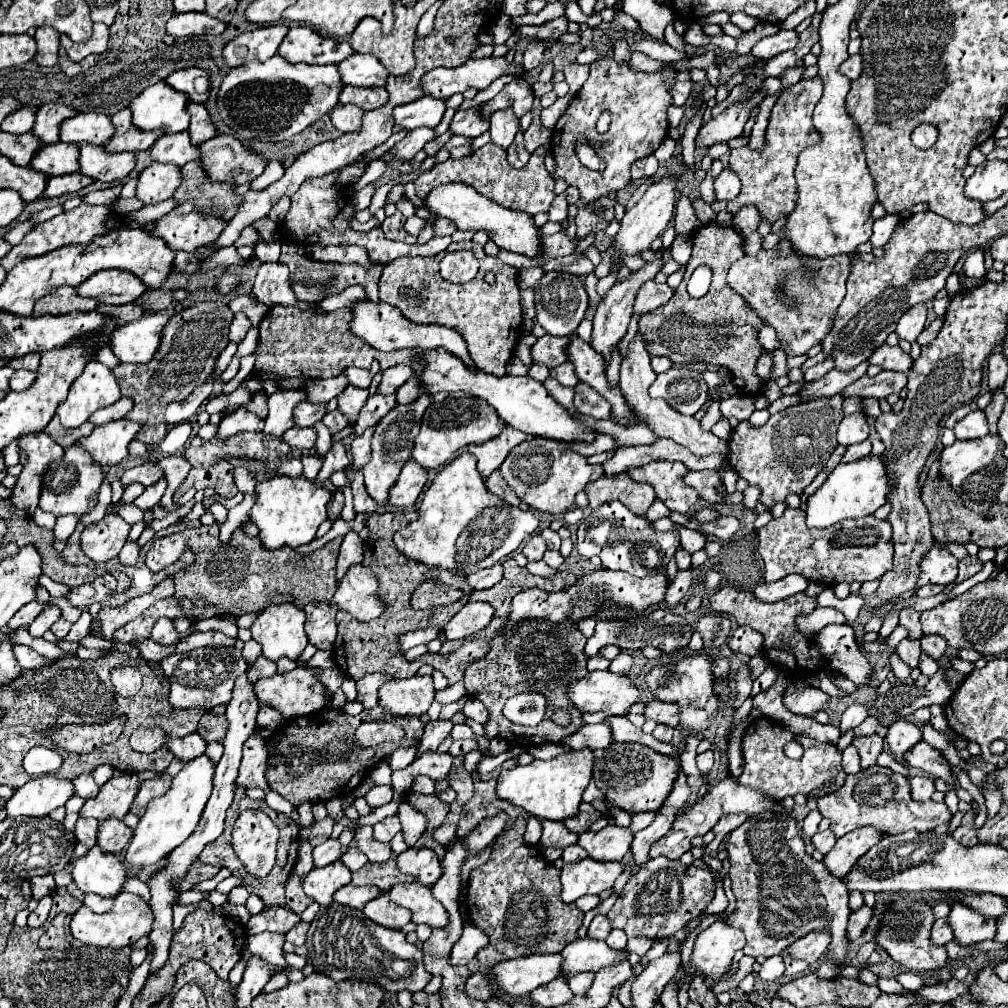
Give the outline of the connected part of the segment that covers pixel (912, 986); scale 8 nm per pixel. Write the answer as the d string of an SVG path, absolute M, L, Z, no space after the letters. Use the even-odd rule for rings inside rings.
M900 973L898 977L896 977L896 981L906 989L906 991L916 991L916 989L920 989L920 987L924 987L922 985L922 977L918 975L918 973Z

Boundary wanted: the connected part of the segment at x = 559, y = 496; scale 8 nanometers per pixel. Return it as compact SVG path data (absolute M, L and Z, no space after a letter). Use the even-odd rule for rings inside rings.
M534 437L516 445L502 463L500 473L514 489L514 493L522 499L522 503L550 515L560 515L572 509L576 493L604 475L602 465L588 465L586 457L582 457L568 445L544 437Z

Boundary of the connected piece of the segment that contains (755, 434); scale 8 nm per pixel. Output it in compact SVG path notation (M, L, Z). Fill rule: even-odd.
M834 395L788 407L776 415L770 415L768 423L762 427L754 427L748 421L740 421L738 427L734 427L728 441L728 463L750 485L758 485L762 489L760 503L774 507L784 501L788 493L802 495L802 491L814 481L838 445L836 431L844 417L842 401L844 399L840 395Z

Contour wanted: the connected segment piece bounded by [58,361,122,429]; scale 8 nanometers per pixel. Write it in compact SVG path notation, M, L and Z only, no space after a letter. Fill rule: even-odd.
M90 361L84 373L70 387L66 403L58 407L60 423L68 429L76 429L88 421L88 417L122 397L114 373L100 361Z

